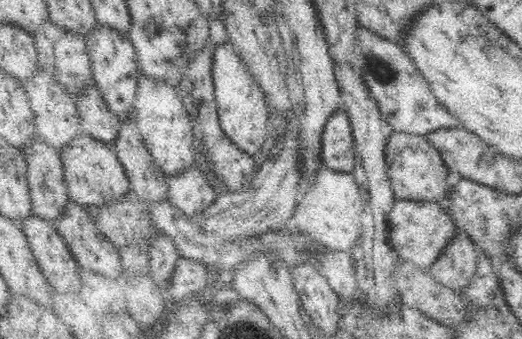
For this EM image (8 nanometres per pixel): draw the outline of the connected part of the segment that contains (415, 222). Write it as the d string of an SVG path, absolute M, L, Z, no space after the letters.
M397 200L390 213L386 215L388 243L400 254L403 261L412 262L418 267L430 270L441 254L442 249L454 239L459 229L450 218L448 210L439 202L411 202Z

